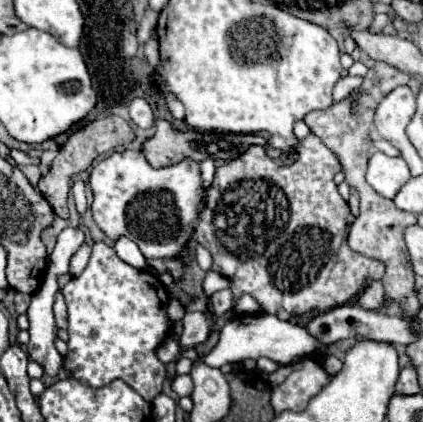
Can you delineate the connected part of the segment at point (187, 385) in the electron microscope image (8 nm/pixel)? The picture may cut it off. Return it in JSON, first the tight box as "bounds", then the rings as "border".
{"bounds":[171,374,193,396],"border":[[[189,374],[187,376],[177,376],[171,386],[179,396],[191,396],[191,392],[193,392],[193,380],[191,380]]]}

